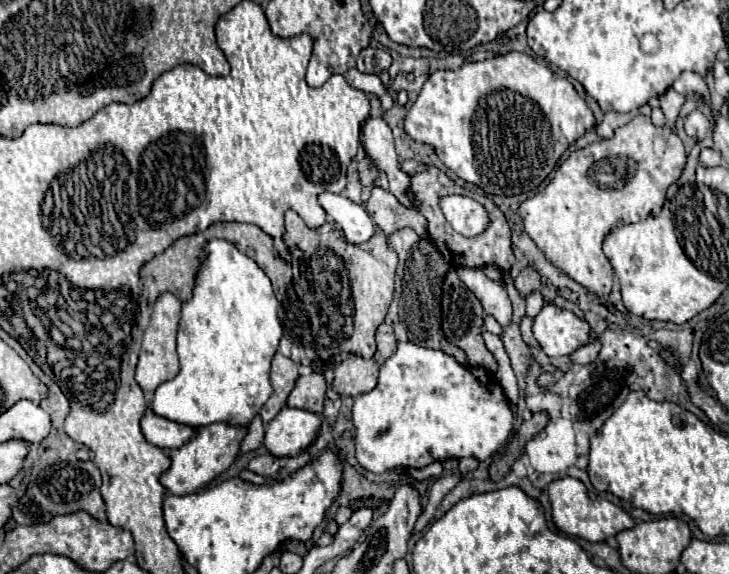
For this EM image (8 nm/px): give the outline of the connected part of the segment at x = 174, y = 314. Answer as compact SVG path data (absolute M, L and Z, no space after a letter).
M163 292L153 306L151 322L143 336L143 346L141 346L137 374L135 374L135 380L143 388L145 394L153 394L159 384L163 384L179 374L179 358L175 352L175 334L177 334L177 326L179 326L179 314L181 314L181 300L171 292Z

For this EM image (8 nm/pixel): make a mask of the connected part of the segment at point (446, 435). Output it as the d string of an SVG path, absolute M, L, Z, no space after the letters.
M399 342L397 352L381 366L379 384L373 392L361 394L353 404L353 424L357 426L357 460L371 472L385 472L397 466L425 468L437 460L475 458L479 462L495 454L513 432L513 406L491 372L477 366L459 364L443 350L431 350L413 342Z

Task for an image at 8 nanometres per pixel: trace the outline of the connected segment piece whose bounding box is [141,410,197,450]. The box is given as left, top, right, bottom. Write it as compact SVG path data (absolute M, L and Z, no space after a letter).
M151 410L145 412L145 416L141 420L141 428L143 428L147 442L151 442L159 448L167 448L167 450L181 448L183 444L187 444L197 434L197 428L171 422L167 418L153 414Z

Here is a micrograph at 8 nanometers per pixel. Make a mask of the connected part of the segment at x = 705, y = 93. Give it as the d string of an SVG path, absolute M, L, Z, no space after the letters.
M683 72L683 74L675 80L673 88L675 88L677 92L695 92L695 94L699 94L699 96L703 98L703 104L705 104L705 106L711 106L707 82L705 82L703 76L699 76L699 74L695 74L695 72Z

